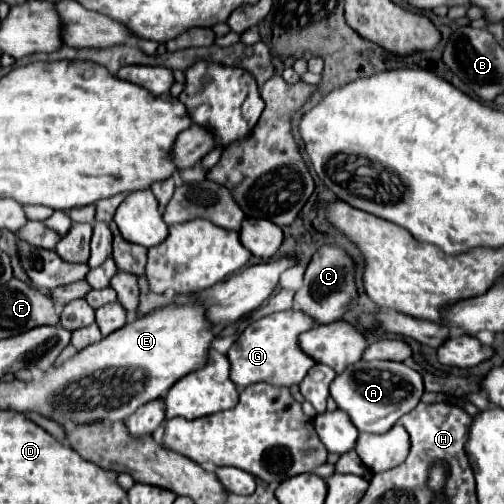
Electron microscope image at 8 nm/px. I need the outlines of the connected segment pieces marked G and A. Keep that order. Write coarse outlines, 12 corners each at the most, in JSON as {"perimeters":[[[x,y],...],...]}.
{"perimeters":[[[296,309],[250,323],[228,351],[238,387],[298,385],[316,365]],[[358,361],[330,385],[364,433],[390,431],[420,403],[422,375]]]}

